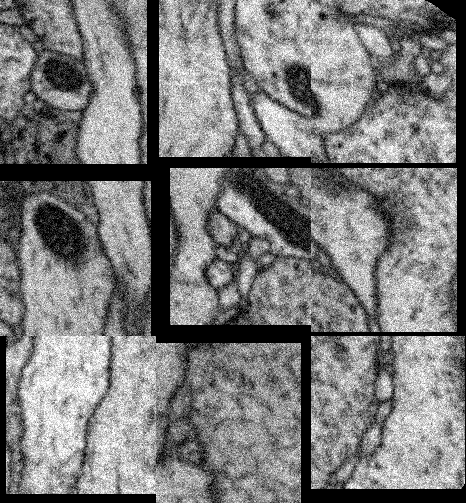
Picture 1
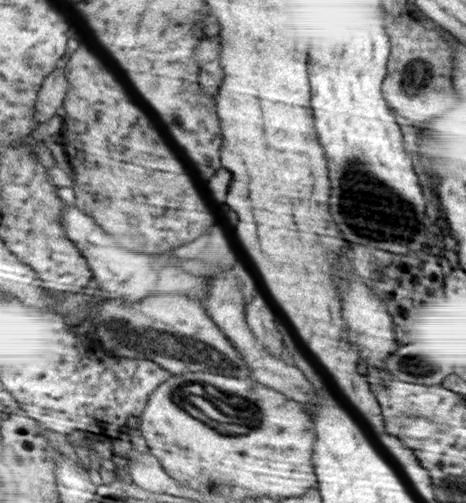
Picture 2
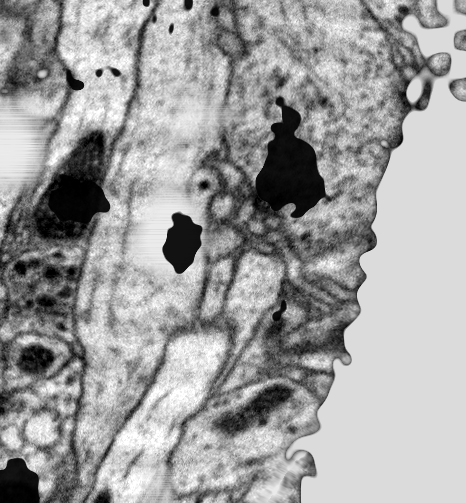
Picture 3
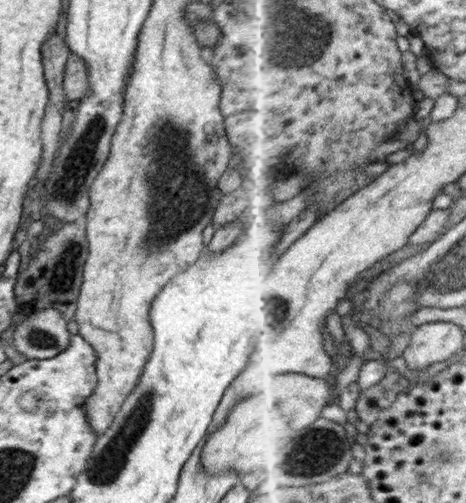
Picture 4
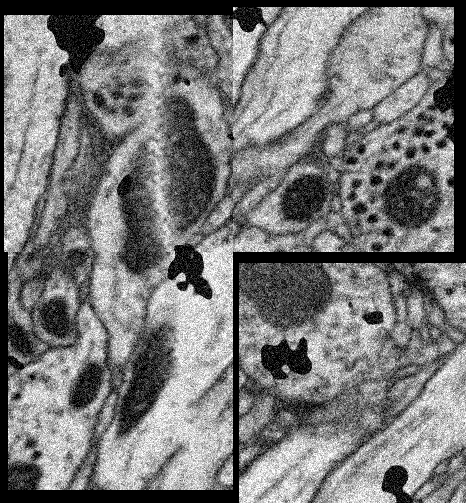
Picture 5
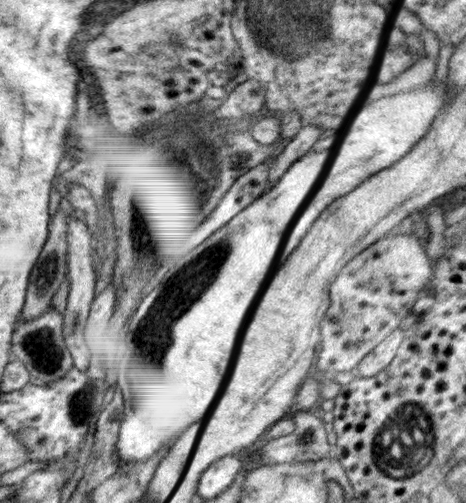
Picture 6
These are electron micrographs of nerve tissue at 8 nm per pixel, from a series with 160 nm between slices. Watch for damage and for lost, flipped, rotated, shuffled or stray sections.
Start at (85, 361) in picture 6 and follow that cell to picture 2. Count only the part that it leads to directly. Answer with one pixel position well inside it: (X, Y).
(421, 363)

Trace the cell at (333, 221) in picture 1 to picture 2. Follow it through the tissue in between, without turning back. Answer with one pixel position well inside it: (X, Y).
(123, 276)

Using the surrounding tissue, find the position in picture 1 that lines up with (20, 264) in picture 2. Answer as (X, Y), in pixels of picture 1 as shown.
(441, 311)

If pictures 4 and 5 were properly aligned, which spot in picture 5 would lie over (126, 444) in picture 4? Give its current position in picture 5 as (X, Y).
(126, 438)

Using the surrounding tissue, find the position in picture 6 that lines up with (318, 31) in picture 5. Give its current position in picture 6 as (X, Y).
(321, 287)

